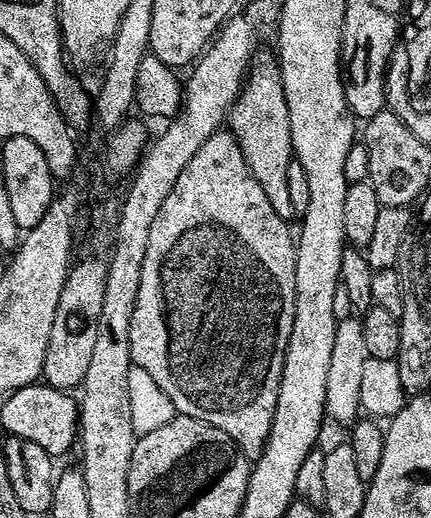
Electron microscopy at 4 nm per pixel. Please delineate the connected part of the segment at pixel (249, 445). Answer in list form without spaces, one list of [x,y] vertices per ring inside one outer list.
[[[223,128],[209,136],[201,148],[185,164],[181,176],[177,176],[177,184],[165,196],[165,204],[157,212],[153,220],[153,228],[149,228],[149,244],[145,248],[145,264],[141,266],[141,284],[137,288],[137,304],[133,304],[133,320],[129,320],[129,340],[131,341],[131,361],[136,366],[145,368],[153,380],[157,380],[157,388],[173,400],[176,411],[190,418],[205,420],[209,425],[221,428],[252,460],[259,457],[263,445],[271,431],[275,409],[277,408],[277,392],[281,388],[281,374],[285,364],[285,354],[289,344],[289,332],[293,332],[295,319],[295,248],[296,235],[290,230],[288,219],[277,216],[261,184],[249,172],[249,164],[245,164],[245,156],[234,134]]]

